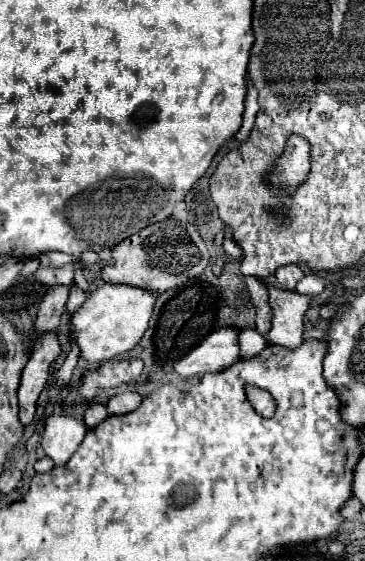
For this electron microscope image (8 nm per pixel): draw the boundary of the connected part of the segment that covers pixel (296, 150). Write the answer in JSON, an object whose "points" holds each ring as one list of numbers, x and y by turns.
{"points":[[290,137,284,155,278,159,274,167,274,175,270,177,272,183,294,189,300,181,304,181,304,175,308,175,310,169,308,153,310,153,310,145,302,137]]}

